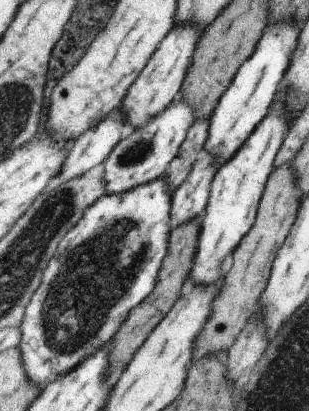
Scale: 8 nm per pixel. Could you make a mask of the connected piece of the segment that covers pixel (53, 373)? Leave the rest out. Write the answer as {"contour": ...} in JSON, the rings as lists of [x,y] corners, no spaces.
{"contour":[[[162,176],[120,194],[105,194],[85,212],[57,248],[57,255],[44,271],[44,279],[26,307],[21,340],[17,347],[23,354],[29,379],[41,389],[47,383],[72,372],[83,360],[113,341],[132,309],[153,293],[164,259],[168,256],[172,223],[172,186]]]}

